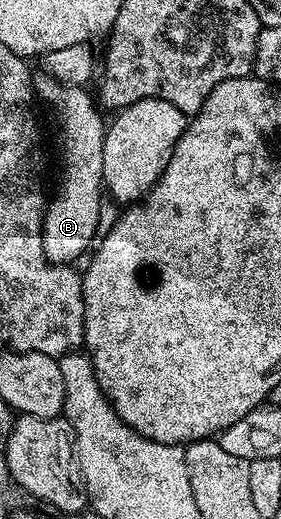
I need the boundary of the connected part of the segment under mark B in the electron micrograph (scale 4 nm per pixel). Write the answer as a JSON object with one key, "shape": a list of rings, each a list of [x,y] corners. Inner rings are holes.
{"shape":[[[50,77],[42,78],[36,78],[33,86],[38,98],[42,102],[44,99],[59,118],[60,171],[59,188],[52,199],[50,196],[43,212],[43,255],[51,263],[71,265],[76,262],[74,259],[82,260],[96,242],[94,229],[97,228],[97,217],[105,196],[103,158],[107,129],[104,112],[97,106],[90,90],[67,87]]]}

